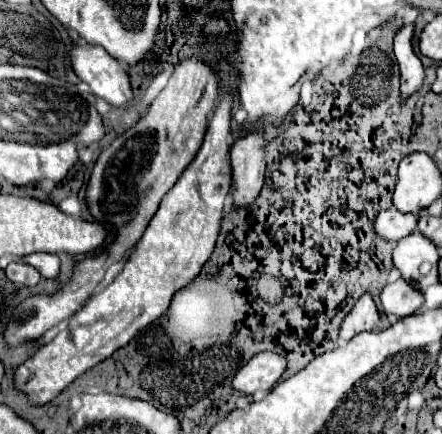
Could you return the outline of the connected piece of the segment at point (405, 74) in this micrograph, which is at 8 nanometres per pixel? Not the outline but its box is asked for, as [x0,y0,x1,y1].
[395,25,423,103]

